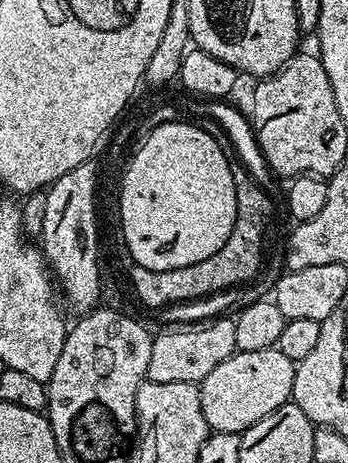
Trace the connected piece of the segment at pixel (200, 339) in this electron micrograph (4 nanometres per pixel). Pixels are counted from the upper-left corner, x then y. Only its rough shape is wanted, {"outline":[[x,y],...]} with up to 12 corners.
{"outline":[[230,316],[151,338],[146,380],[203,381],[237,350]]}

